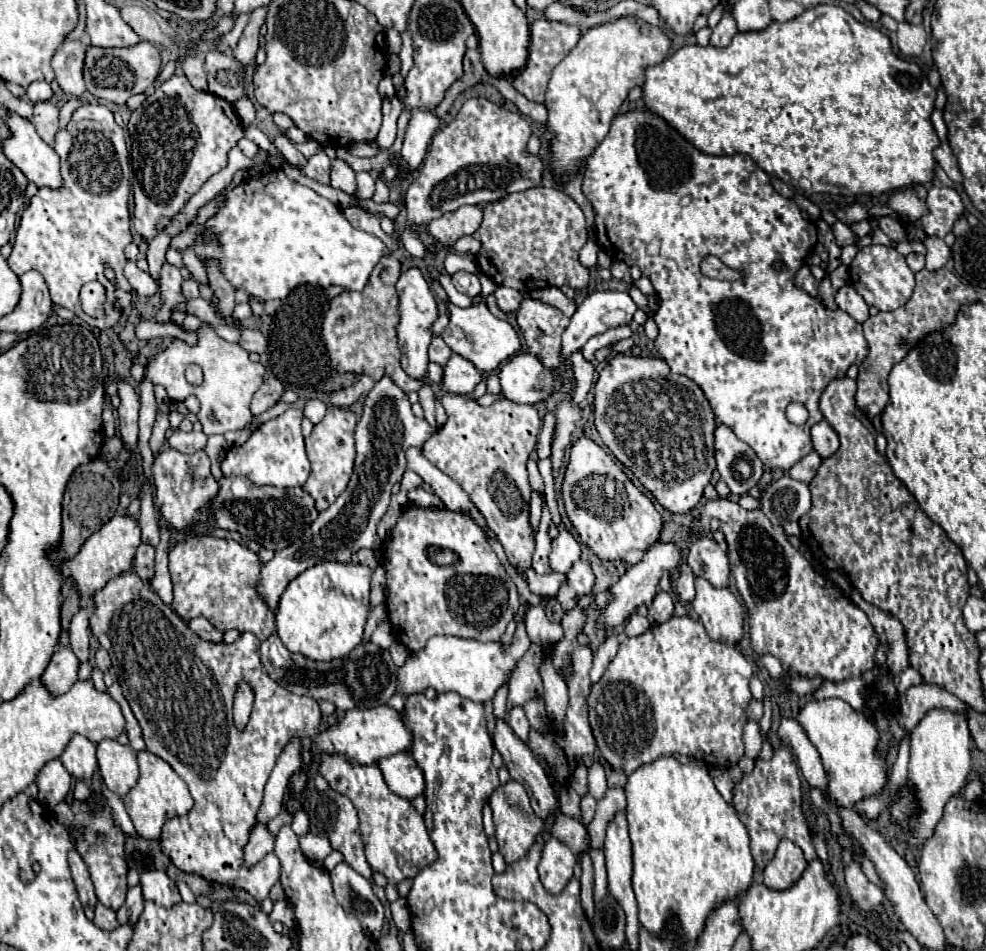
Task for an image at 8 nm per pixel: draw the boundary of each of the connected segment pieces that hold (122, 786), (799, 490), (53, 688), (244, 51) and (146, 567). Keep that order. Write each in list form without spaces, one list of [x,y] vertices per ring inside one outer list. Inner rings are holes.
[[[105,738],[97,744],[97,762],[105,786],[121,798],[139,780],[137,752],[131,746],[121,746],[117,740]]]
[[[791,476],[773,480],[765,494],[761,492],[761,510],[775,524],[799,520],[811,508],[811,492],[805,482],[797,482]]]
[[[65,646],[51,656],[51,662],[45,668],[41,682],[49,688],[53,696],[59,696],[65,694],[77,682],[77,672],[79,672],[79,658],[71,650],[71,646]]]
[[[259,8],[251,14],[251,18],[249,18],[245,30],[243,30],[241,40],[233,50],[233,56],[237,58],[237,62],[243,68],[255,64],[255,54],[257,54],[257,48],[259,48],[259,28],[265,22],[265,14],[267,14],[265,8]]]
[[[139,544],[137,556],[135,556],[135,572],[143,580],[153,578],[153,566],[155,566],[155,548],[149,544]]]

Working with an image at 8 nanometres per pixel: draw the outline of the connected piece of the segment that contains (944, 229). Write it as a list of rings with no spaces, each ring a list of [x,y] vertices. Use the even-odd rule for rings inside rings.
[[[931,186],[927,194],[927,208],[929,214],[915,222],[915,226],[923,228],[927,236],[945,238],[945,234],[953,230],[955,220],[963,216],[963,202],[955,188],[949,186]]]

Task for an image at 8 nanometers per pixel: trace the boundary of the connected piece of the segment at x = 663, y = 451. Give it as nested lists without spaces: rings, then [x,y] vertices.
[[[613,356],[595,384],[595,426],[635,478],[673,514],[693,510],[715,470],[713,410],[703,390],[687,376],[673,374],[661,358]]]

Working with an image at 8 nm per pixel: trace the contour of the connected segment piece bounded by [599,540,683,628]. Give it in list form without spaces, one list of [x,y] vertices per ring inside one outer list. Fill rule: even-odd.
[[[657,540],[651,548],[647,548],[647,550],[643,552],[641,562],[635,564],[635,566],[631,566],[631,568],[627,568],[627,572],[619,578],[619,582],[611,586],[615,598],[613,598],[613,602],[605,608],[603,616],[599,618],[599,624],[605,626],[605,628],[619,626],[619,624],[623,624],[623,622],[627,620],[627,616],[629,616],[631,612],[635,612],[635,608],[637,608],[639,604],[647,604],[649,600],[653,600],[653,596],[657,594],[659,580],[661,580],[663,576],[669,576],[669,574],[679,566],[681,558],[683,558],[683,550],[677,548],[675,542],[659,542],[659,540]]]

